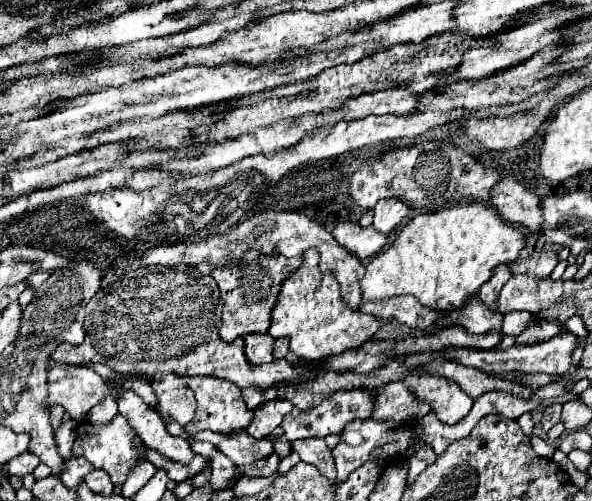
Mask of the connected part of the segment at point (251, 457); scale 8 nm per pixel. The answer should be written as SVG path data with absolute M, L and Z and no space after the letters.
M236 429L230 433L212 433L212 431L202 431L194 435L194 441L208 441L216 445L224 455L228 455L234 465L244 465L248 467L256 459L268 457L272 453L272 443L270 439L256 439L252 437L246 429Z

